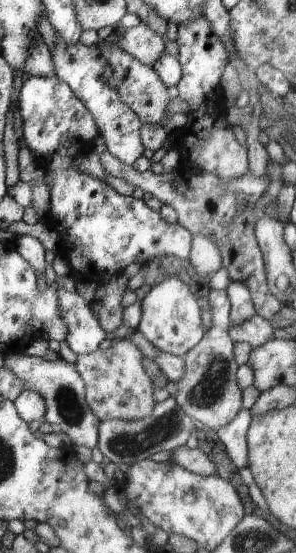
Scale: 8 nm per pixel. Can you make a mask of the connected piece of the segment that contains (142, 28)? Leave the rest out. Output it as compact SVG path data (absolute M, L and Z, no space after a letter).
M145 23L126 29L121 35L111 33L105 43L113 43L125 53L135 57L143 65L153 67L159 59L165 55L165 40L157 35L153 29L149 29Z

